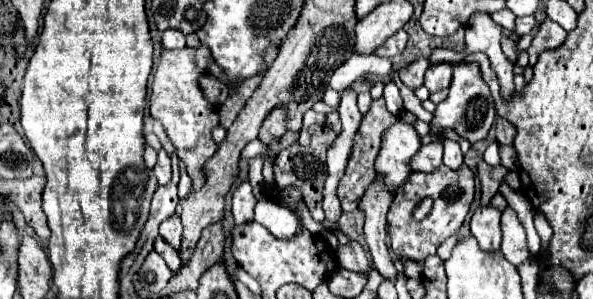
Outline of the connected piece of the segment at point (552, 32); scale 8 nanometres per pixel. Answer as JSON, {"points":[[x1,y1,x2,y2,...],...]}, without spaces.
{"points":[[544,20,540,26,540,32,536,34,536,38,532,40,532,46,528,48,528,56,530,56,530,66,534,66,536,58,540,52,544,50,552,50,558,48,558,44,562,44,562,40,566,38,566,30,552,22,552,20]]}

